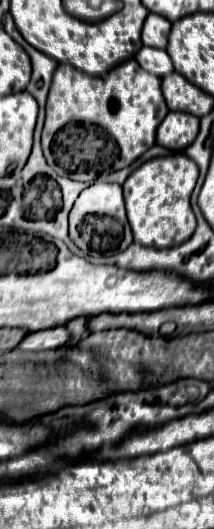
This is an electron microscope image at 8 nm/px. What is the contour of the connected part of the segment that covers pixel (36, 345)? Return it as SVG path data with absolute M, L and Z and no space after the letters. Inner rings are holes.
M58 326L52 330L38 330L28 334L22 342L20 348L26 352L40 352L40 350L58 350L66 342L70 342L72 334L66 330L66 326Z

